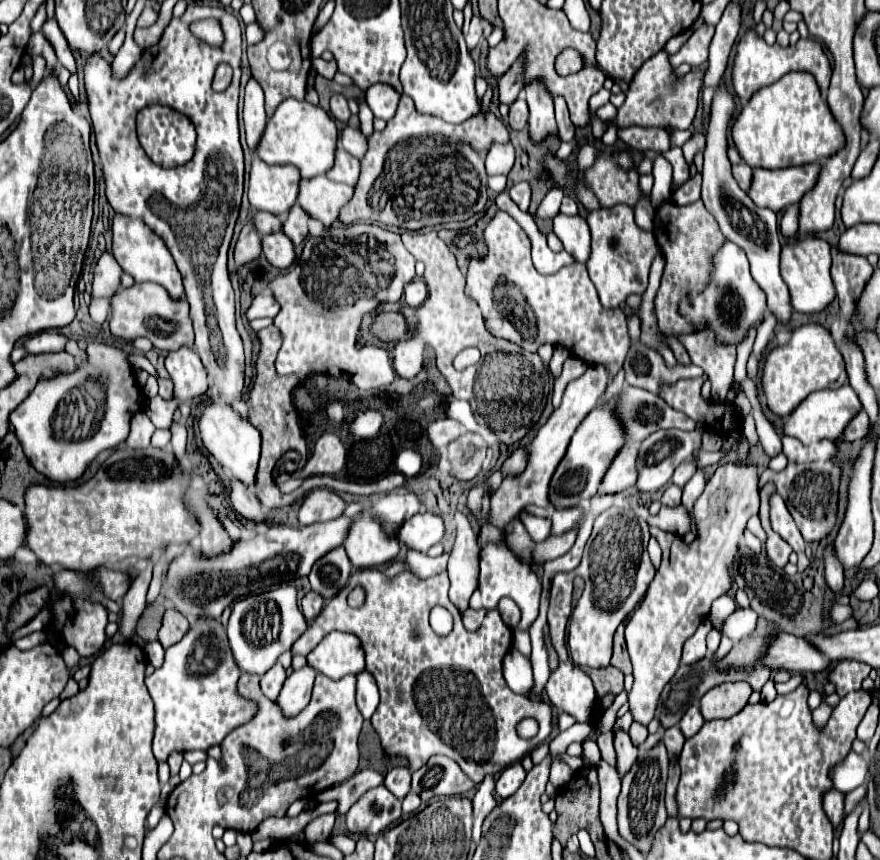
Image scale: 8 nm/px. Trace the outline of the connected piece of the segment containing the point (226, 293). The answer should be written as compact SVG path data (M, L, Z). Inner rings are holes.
M188 2L186 12L182 18L172 18L170 24L164 28L162 38L158 44L148 46L128 72L126 78L112 76L112 64L106 62L102 56L92 54L84 64L84 86L88 94L88 108L92 118L92 128L96 134L96 146L102 162L104 182L106 182L106 198L110 206L128 216L142 218L168 246L170 254L176 260L176 266L184 278L186 300L190 304L190 318L196 334L196 352L202 358L202 364L208 372L212 384L220 388L226 396L226 402L234 402L242 398L244 392L244 350L242 338L234 324L234 290L226 270L228 246L232 238L232 230L238 218L240 198L242 198L242 180L244 180L244 156L240 146L240 132L238 132L238 88L240 88L240 56L242 56L242 30L238 18L230 14L222 6L206 6L200 2ZM214 18L220 22L224 32L224 42L220 46L210 46L204 40L196 38L190 32L190 24ZM220 62L228 62L234 68L234 78L228 90L214 92L212 90L212 76ZM152 104L168 106L192 120L196 126L196 152L186 166L178 168L160 168L154 164L146 152L142 150L138 136L136 136L136 114Z

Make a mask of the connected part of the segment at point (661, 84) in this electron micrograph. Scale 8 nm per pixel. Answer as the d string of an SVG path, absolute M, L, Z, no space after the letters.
M662 50L656 56L652 56L650 60L646 60L640 70L636 70L632 82L628 84L626 90L626 100L624 104L618 108L618 114L614 118L616 126L624 128L624 126L674 126L678 130L686 130L690 128L694 116L696 116L696 108L698 108L698 96L704 84L704 72L706 68L698 68L692 70L686 78L682 78L682 82L676 82L672 76L672 66L668 62L668 54Z

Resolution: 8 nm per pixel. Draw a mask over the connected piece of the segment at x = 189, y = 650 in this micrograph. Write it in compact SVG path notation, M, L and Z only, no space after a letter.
M196 620L188 634L174 646L166 648L164 664L154 670L152 676L146 678L148 692L156 704L156 732L154 732L154 756L156 760L166 760L172 752L186 752L186 750L208 750L224 740L224 736L248 722L254 716L256 704L244 700L236 692L240 670L230 654L226 628L220 620Z

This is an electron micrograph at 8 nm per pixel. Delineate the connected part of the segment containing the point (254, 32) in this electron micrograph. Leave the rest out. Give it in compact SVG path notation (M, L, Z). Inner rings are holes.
M246 24L246 42L248 44L256 44L264 38L264 32L258 24Z

